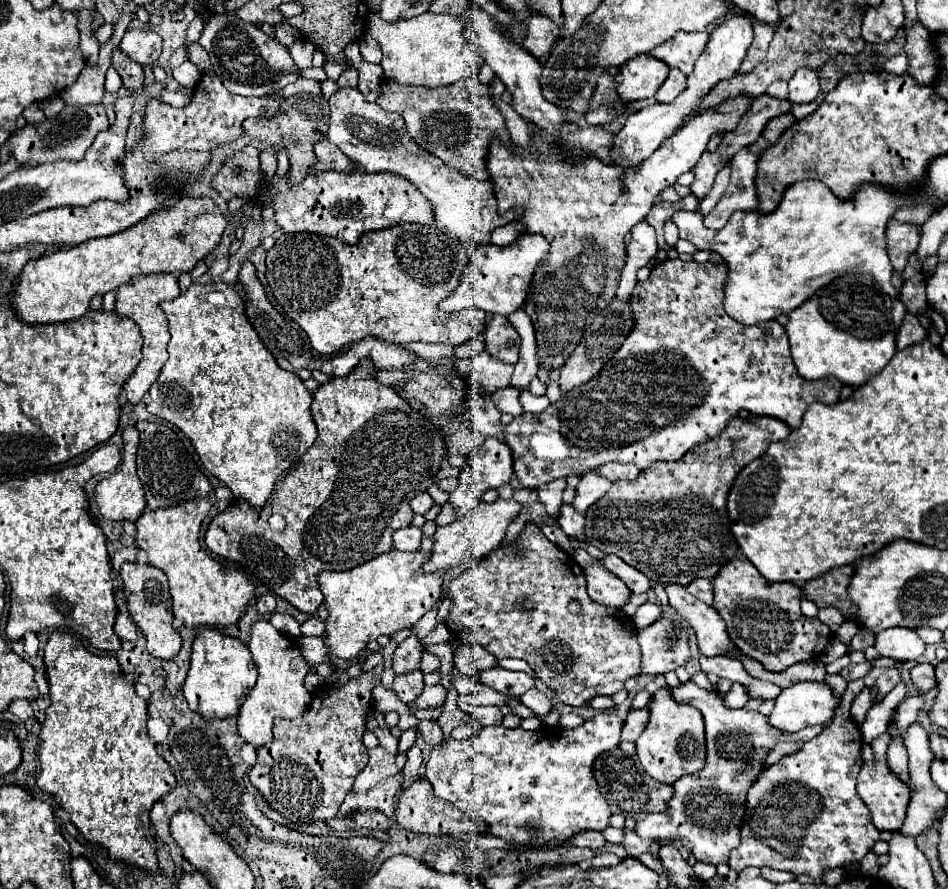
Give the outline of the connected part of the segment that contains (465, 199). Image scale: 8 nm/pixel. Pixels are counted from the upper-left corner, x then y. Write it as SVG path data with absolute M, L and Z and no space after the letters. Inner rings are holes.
M339 89L329 107L331 117L327 139L367 173L391 171L419 187L433 205L435 223L447 227L459 237L459 241L487 245L493 229L507 225L521 215L521 209L511 209L511 217L499 217L491 181L477 181L465 177L465 173L457 173L457 169L449 169L445 161L439 161L439 157L433 157L409 137L405 121L397 113L387 113L377 103L369 103L359 89Z

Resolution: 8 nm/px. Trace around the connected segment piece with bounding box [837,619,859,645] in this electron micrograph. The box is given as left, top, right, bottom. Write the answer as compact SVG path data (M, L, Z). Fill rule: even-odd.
M847 619L841 627L839 627L839 633L837 633L837 637L845 643L845 645L849 645L849 641L853 639L853 635L855 635L855 631L859 629L859 625L855 623L855 621L851 621L851 619Z

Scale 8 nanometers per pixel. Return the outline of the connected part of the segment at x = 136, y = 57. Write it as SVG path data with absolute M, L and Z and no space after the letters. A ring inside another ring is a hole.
M127 29L119 47L133 61L137 61L141 65L147 65L147 63L155 63L159 59L159 55L161 55L161 37L153 31Z

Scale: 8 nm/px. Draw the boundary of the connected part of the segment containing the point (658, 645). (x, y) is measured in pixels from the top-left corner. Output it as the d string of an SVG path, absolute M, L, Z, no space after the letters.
M663 615L653 625L637 633L641 645L641 671L649 675L665 675L685 665L691 657L687 647L687 633L675 617Z

